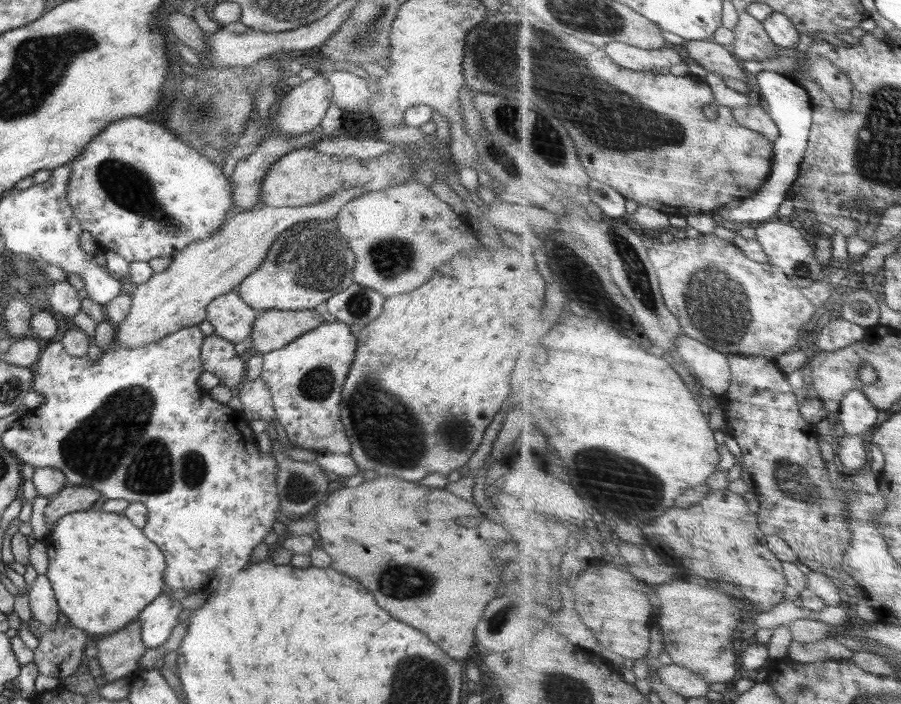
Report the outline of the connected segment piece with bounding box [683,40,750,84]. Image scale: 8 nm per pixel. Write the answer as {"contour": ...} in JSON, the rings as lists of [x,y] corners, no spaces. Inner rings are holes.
{"contour":[[[688,40],[683,46],[688,50],[693,60],[703,65],[709,72],[744,80],[750,84],[749,73],[731,48],[714,40]]]}

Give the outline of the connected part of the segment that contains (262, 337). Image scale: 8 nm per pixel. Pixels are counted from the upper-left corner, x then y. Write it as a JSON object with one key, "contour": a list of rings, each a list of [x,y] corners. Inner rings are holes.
{"contour":[[[263,310],[252,324],[249,337],[252,352],[260,354],[281,349],[324,322],[316,310]]]}

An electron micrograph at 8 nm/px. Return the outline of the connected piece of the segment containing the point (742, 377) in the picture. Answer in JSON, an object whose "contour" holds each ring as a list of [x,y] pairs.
{"contour":[[[733,355],[730,356],[730,366],[732,386],[727,396],[732,402],[721,407],[729,414],[727,431],[742,448],[744,466],[755,482],[755,489],[761,501],[759,512],[761,529],[767,535],[778,535],[786,539],[796,550],[800,561],[812,571],[836,574],[836,571],[841,571],[844,552],[852,541],[852,532],[848,530],[850,528],[848,510],[846,506],[842,506],[842,500],[838,504],[836,494],[844,498],[848,493],[842,488],[838,490],[830,480],[828,466],[820,453],[820,430],[816,423],[808,422],[801,414],[803,396],[790,385],[788,375],[780,370],[776,358],[771,359],[762,355]]]}

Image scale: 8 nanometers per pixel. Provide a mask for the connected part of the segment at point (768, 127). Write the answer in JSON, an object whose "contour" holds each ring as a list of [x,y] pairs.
{"contour":[[[757,100],[750,106],[744,106],[744,108],[734,108],[734,116],[736,116],[738,122],[741,122],[742,126],[761,132],[774,143],[781,136],[781,127],[778,126],[762,100]]]}

